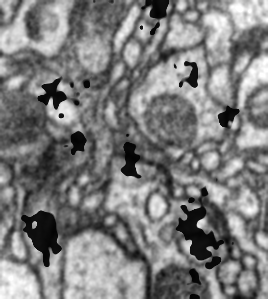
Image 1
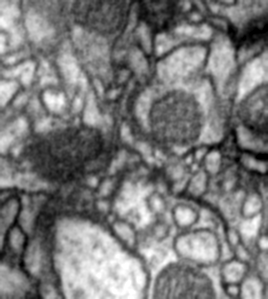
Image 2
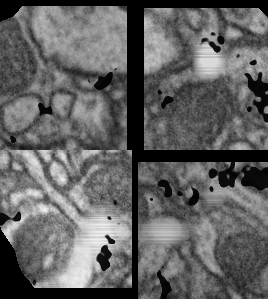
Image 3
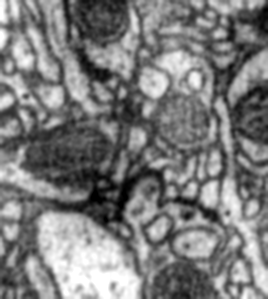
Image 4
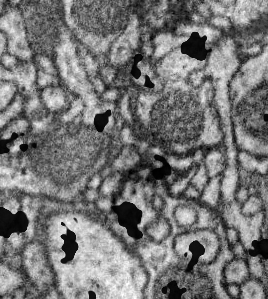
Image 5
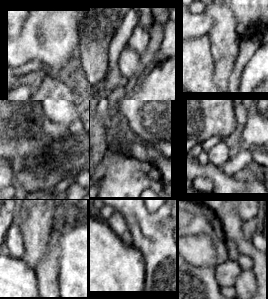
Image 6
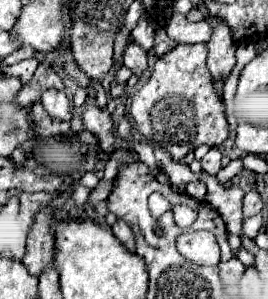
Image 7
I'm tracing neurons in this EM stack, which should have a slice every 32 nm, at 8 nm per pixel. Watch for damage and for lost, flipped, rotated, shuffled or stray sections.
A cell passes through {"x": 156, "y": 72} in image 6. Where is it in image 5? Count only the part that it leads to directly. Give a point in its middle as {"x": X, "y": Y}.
{"x": 182, "y": 117}

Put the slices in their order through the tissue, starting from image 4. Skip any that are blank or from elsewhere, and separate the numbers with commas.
4, 3, 5, 2, 7, 6, 1

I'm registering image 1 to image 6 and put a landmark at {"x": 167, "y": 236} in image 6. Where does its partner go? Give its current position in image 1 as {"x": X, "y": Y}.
{"x": 170, "y": 244}

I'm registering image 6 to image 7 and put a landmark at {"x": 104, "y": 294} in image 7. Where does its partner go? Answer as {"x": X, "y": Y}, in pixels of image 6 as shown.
{"x": 101, "y": 286}

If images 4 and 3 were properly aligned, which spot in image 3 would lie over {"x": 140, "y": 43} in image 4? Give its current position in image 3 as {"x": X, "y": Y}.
{"x": 195, "y": 252}

